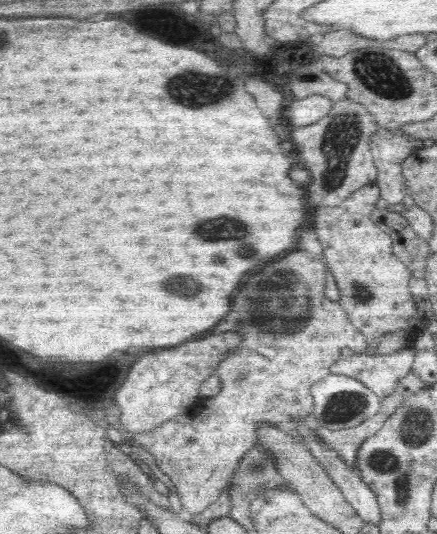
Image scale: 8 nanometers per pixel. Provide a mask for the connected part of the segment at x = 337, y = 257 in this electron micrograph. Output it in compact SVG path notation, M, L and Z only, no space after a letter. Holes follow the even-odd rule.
M376 184L361 186L352 191L339 205L316 208L312 214L312 228L324 246L324 260L334 274L340 288L340 306L346 310L353 326L374 346L366 346L366 352L375 354L378 340L384 332L398 328L420 328L416 301L409 289L411 270L394 256L391 238L380 230L369 217L376 210L381 190ZM380 326L380 328L362 328Z

